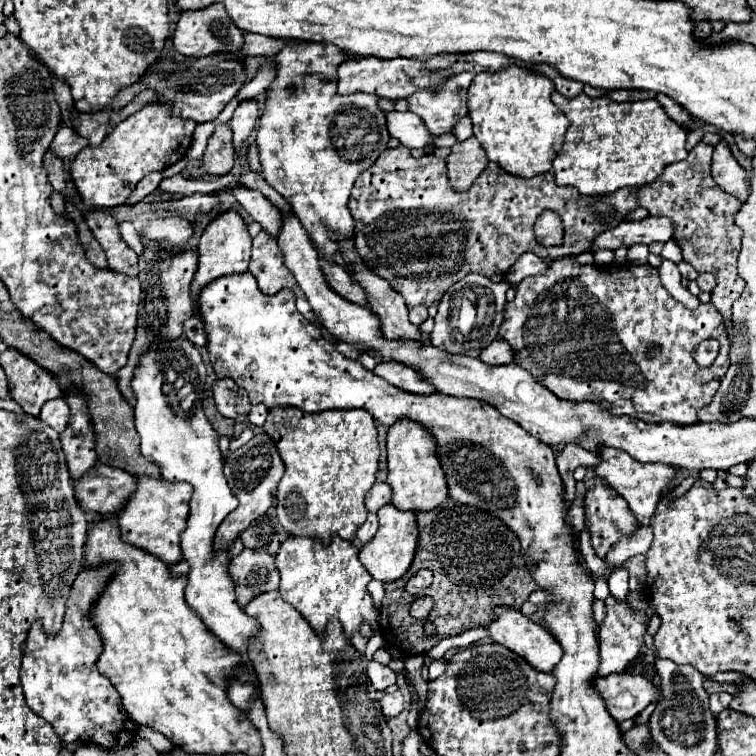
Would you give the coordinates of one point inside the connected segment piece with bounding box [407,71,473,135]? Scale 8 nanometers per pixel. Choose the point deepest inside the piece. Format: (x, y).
(442, 109)

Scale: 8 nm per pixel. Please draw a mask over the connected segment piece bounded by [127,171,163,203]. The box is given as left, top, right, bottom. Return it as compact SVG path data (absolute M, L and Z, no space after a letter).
M153 171L151 175L145 175L145 177L137 183L135 193L131 193L131 199L127 199L127 203L139 203L143 197L151 195L153 191L157 191L161 179L163 179L163 173L161 173L161 171Z

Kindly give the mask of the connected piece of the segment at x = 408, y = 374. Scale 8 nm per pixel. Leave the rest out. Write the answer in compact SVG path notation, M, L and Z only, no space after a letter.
M397 361L377 363L373 373L409 393L433 393L435 391L435 387L431 387L427 381L419 379L419 375L415 371L411 371L411 367L397 363Z

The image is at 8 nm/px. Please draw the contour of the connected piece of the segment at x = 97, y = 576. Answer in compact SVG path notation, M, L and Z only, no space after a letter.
M115 565L87 569L77 575L67 599L63 629L55 637L45 637L39 623L31 625L21 661L21 687L27 705L39 717L51 723L53 731L61 737L63 743L85 741L115 751L133 739L135 723L127 711L123 711L119 693L115 691L113 683L95 667L95 659L99 655L99 637L87 619L87 611L91 609L95 595L103 591L103 583L107 583L111 573L115 573Z

